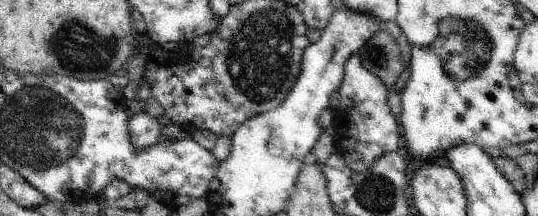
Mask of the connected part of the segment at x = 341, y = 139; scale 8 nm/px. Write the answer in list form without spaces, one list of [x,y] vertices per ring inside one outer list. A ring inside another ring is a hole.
[[[359,53],[350,55],[344,67],[344,79],[335,97],[336,116],[333,123],[336,154],[356,173],[368,171],[374,161],[389,152],[402,150],[402,130],[388,106],[388,89],[376,75],[362,65]]]

